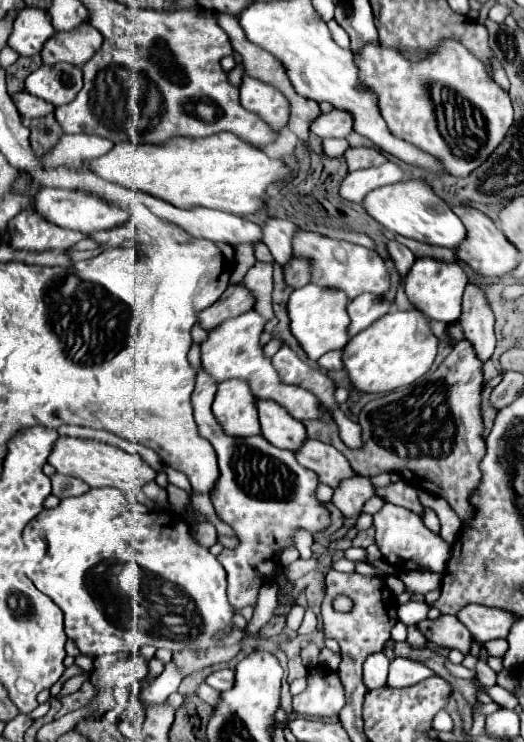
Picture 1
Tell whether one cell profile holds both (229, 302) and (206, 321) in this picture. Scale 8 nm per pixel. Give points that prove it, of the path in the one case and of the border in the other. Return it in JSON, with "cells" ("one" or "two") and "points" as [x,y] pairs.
{"cells":"one","points":[[216,312]]}

